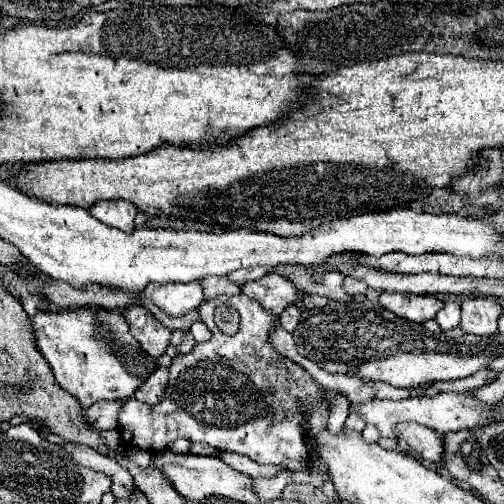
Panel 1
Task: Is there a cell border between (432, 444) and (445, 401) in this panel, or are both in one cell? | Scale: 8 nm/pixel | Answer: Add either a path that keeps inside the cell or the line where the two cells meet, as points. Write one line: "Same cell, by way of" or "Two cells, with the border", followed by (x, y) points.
Two cells, with the border (395, 437), (396, 426), (411, 421), (421, 424), (423, 427), (431, 428), (443, 435)

